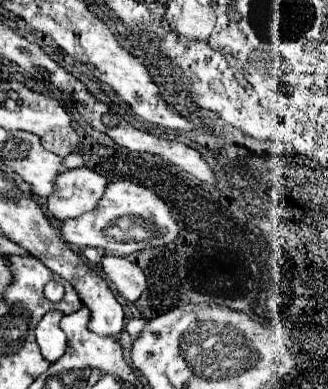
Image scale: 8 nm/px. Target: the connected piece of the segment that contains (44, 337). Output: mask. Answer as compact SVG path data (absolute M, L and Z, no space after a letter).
M50 310L48 316L42 318L40 324L36 326L38 346L42 350L42 356L50 362L56 362L64 354L64 346L66 346L66 336L60 328L60 320L62 320L62 312Z

